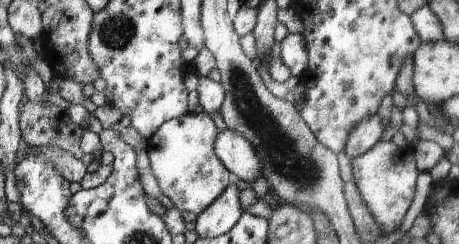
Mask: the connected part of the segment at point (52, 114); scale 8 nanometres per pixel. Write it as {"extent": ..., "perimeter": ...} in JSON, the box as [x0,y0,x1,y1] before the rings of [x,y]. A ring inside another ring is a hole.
{"extent":[20,100,85,159],"perimeter":[[[23,100],[20,106],[20,128],[25,136],[23,144],[30,149],[50,145],[69,152],[77,159],[84,156],[80,139],[85,130],[74,124],[66,111],[52,103]]]}

